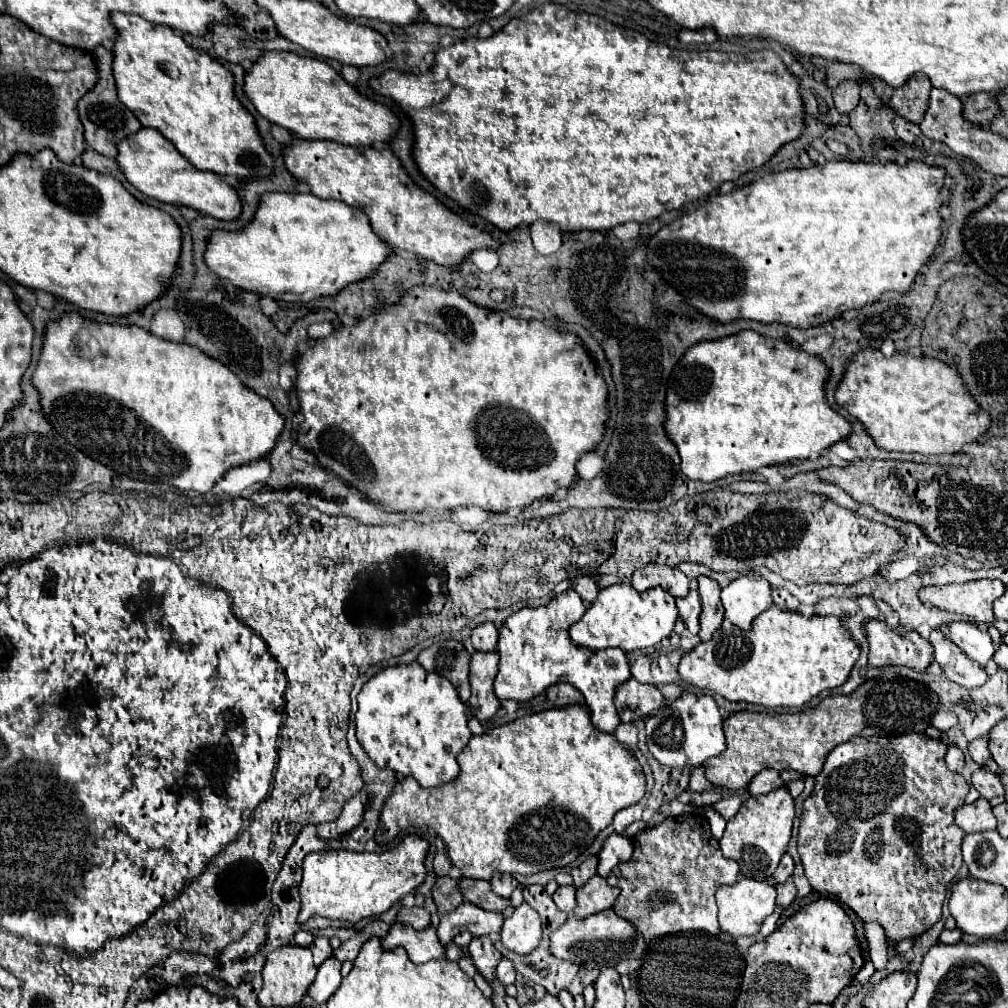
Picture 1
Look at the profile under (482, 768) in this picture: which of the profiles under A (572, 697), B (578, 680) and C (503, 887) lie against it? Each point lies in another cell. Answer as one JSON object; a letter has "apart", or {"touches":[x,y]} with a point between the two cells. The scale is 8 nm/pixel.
{"A":{"touches":[567,705]},"B":{"touches":[592,722]},"C":{"touches":[501,872]}}

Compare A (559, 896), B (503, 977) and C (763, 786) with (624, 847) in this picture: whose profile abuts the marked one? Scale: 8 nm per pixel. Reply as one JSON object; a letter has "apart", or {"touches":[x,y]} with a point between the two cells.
{"A":"apart","B":"apart","C":"apart"}

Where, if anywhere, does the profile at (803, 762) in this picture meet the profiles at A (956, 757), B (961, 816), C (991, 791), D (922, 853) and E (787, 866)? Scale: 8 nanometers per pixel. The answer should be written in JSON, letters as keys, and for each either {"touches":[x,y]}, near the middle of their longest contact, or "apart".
{"A":"apart","B":"apart","C":"apart","D":{"touches":[865,737]},"E":"apart"}

